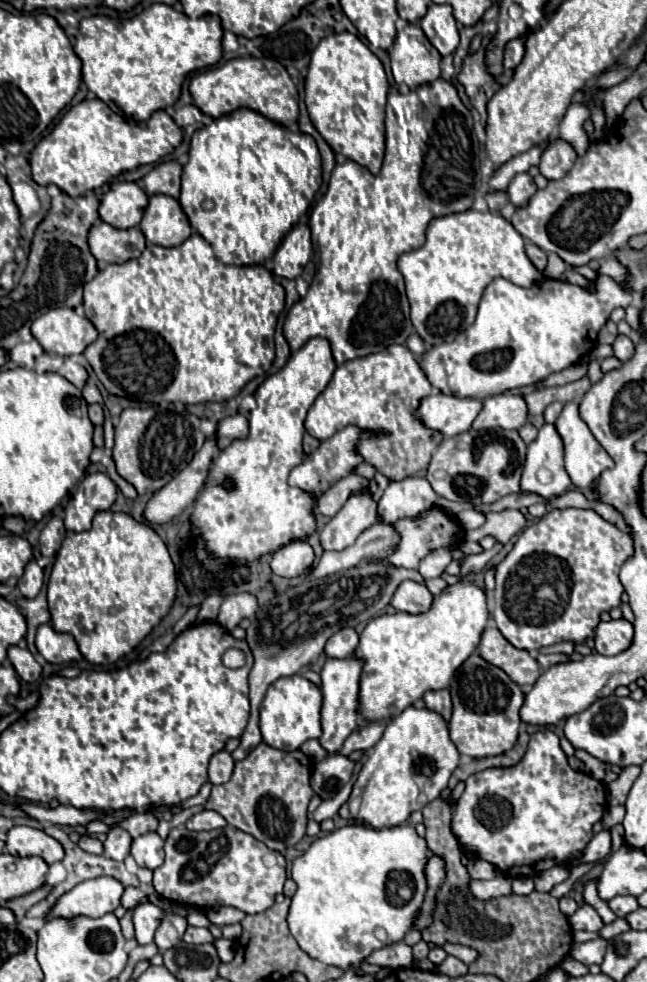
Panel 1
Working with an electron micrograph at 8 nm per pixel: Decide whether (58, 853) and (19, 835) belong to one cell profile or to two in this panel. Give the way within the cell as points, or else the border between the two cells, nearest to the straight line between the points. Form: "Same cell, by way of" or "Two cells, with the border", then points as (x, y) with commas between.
Same cell, by way of (48, 840)

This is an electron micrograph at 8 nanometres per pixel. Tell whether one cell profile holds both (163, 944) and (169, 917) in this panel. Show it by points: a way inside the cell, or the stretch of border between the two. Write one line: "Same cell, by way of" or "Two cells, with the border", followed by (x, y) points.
Same cell, by way of (162, 940)

